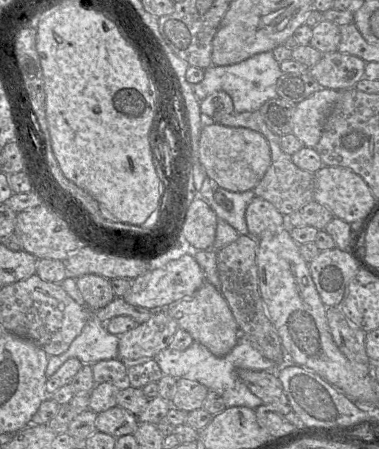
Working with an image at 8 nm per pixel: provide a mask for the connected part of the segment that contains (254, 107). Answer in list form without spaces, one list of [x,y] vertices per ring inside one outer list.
[[[267,51],[236,64],[209,66],[204,70],[203,79],[192,89],[199,101],[216,91],[226,92],[232,99],[234,113],[258,111],[266,101],[278,97],[276,82],[281,75],[280,63],[275,60],[272,51]]]

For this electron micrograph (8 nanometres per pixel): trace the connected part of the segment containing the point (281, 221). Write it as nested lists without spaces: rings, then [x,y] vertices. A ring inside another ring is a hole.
[[[257,196],[247,206],[245,219],[249,234],[255,239],[287,227],[286,217],[273,204]]]

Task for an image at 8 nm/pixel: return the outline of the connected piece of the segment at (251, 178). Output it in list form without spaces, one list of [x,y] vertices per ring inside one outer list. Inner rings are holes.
[[[206,121],[200,131],[198,159],[207,177],[218,187],[232,192],[245,192],[253,190],[263,178],[271,164],[271,153],[266,139],[256,131]]]

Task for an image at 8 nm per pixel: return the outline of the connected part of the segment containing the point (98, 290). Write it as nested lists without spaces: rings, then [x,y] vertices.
[[[97,274],[76,278],[76,285],[90,310],[103,308],[116,298],[110,280]]]

